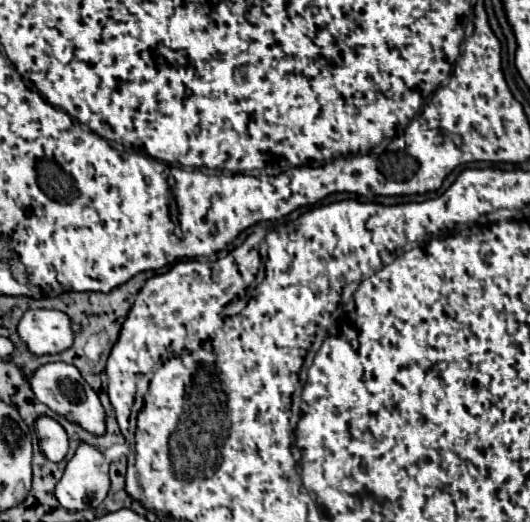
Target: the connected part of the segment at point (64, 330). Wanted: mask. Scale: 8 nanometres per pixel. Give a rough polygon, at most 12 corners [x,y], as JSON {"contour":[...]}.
{"contour":[[28,310],[18,334],[30,354],[60,354],[74,342],[70,318]]}

